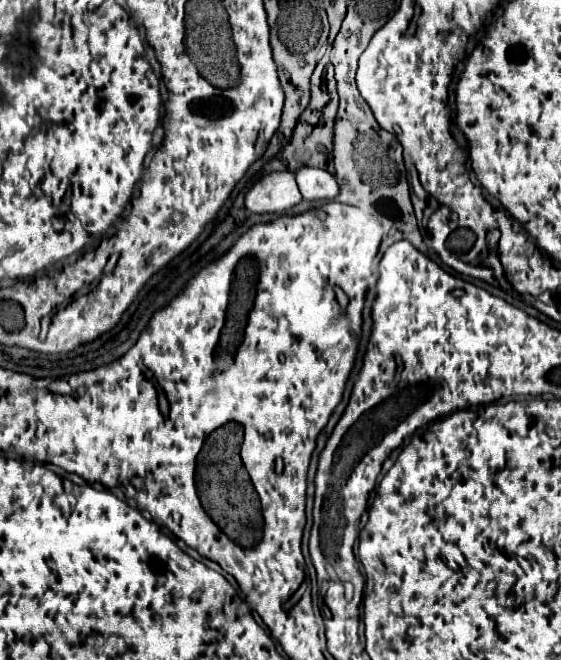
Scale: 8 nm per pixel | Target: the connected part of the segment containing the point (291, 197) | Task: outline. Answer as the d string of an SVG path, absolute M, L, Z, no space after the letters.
M271 173L257 181L245 195L245 207L251 213L285 213L303 201L293 173Z

